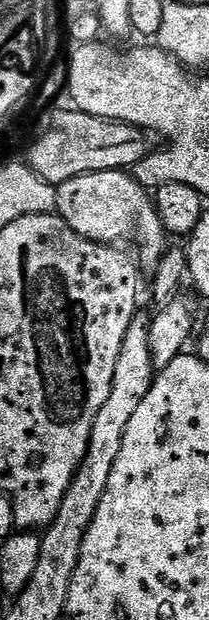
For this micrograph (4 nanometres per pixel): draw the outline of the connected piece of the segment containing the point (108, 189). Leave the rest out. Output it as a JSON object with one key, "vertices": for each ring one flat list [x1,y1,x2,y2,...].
{"vertices":[[110,169,69,179,56,188,55,209,65,224,77,231,77,235,90,241,115,245,127,243,123,241,132,237,139,248,137,260,140,270,153,271,167,254,169,234,157,215,152,194,130,172]]}

